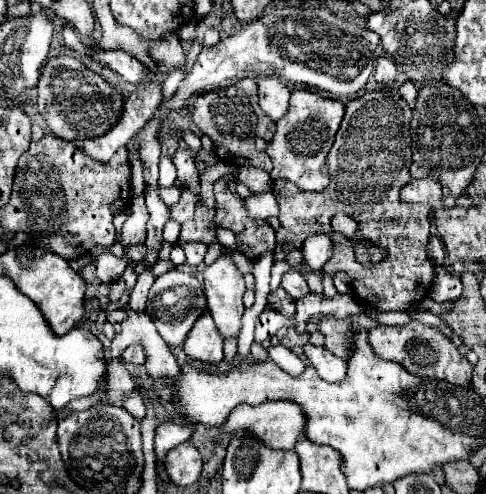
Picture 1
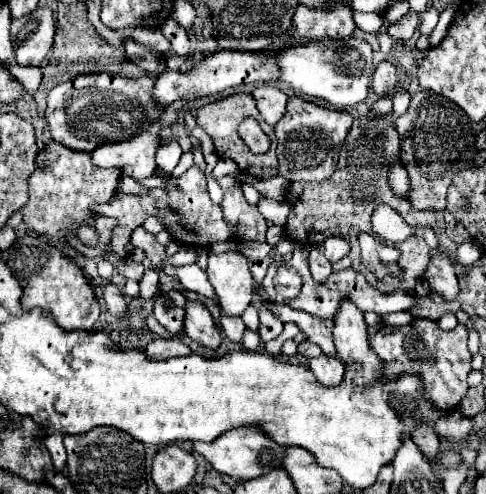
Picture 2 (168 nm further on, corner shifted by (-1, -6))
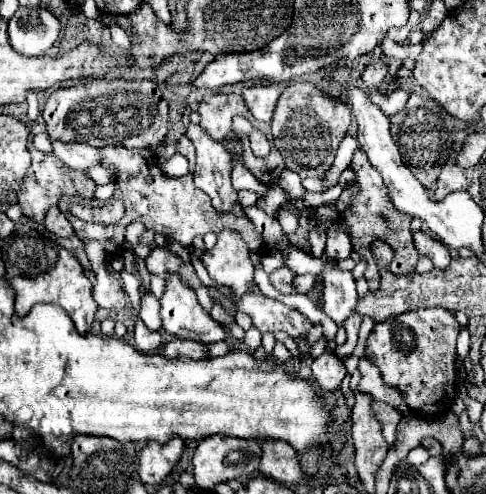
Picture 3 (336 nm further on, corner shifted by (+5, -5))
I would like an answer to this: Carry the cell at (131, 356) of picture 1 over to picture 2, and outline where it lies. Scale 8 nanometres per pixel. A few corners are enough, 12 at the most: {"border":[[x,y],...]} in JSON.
{"border":[[156,338],[146,346],[146,356],[166,360],[188,356],[192,350],[182,340]]}

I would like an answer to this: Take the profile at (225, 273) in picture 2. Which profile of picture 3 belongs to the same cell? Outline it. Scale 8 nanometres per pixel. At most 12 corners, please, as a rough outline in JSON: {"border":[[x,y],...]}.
{"border":[[218,233],[202,255],[208,275],[236,299],[254,265],[242,237]]}

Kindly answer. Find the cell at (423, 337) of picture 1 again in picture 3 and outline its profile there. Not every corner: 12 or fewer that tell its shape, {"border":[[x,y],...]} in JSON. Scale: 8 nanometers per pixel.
{"border":[[410,311],[366,341],[386,385],[422,413],[456,385],[452,311]]}

